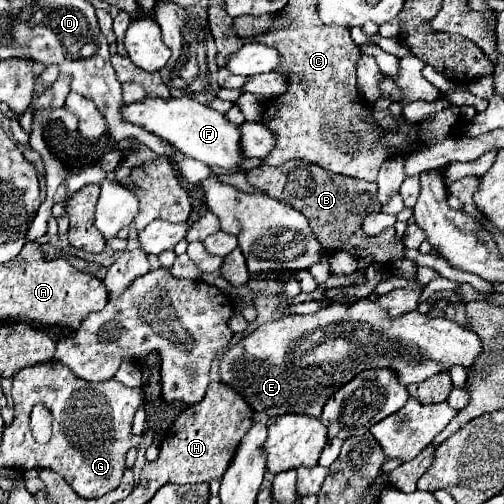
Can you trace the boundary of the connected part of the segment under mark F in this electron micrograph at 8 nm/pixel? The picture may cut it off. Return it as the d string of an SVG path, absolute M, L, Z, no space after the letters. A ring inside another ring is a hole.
M145 96L143 102L123 104L121 118L135 126L145 128L147 132L171 142L183 154L211 166L221 166L229 172L235 172L237 164L243 160L239 148L239 126L231 124L223 114L215 112L207 104L199 104L197 100L183 96L183 98L159 98L159 96Z

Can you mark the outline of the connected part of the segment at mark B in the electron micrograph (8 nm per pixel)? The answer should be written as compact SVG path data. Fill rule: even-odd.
M309 164L309 168L271 168L271 166L259 166L247 172L249 184L259 188L261 192L267 192L269 196L283 200L285 204L293 206L295 210L303 212L309 218L309 226L319 240L321 248L327 254L335 254L337 250L345 250L355 258L365 258L369 254L375 256L377 264L389 264L403 258L403 242L397 242L395 230L387 228L379 232L377 236L367 236L363 232L363 218L369 212L379 212L381 202L377 200L377 184L367 180L357 180L341 174L327 172L315 164Z

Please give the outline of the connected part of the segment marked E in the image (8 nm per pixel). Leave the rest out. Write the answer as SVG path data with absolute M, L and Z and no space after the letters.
M361 298L353 304L331 302L311 316L283 316L259 326L225 352L219 376L245 396L255 412L267 412L273 418L283 414L319 416L337 388L363 370L389 368L403 386L409 386L455 364L473 368L481 350L481 338L449 318L431 318L417 310L391 318L385 308Z

